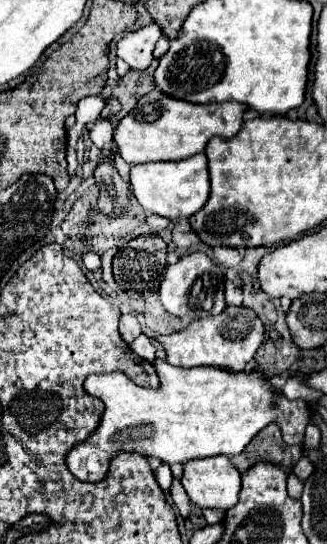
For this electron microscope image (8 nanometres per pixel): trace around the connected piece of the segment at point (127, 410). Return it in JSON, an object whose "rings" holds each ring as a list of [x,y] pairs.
{"rings":[[[155,360],[159,386],[157,388],[143,388],[133,384],[127,376],[121,372],[115,374],[91,375],[84,382],[84,388],[88,394],[103,400],[105,412],[101,416],[99,426],[91,432],[91,436],[85,442],[75,444],[67,456],[67,468],[69,472],[83,480],[83,482],[101,482],[107,474],[109,462],[121,454],[121,452],[137,452],[141,456],[153,456],[165,464],[175,462],[189,462],[197,458],[209,458],[209,456],[233,456],[241,454],[243,448],[251,442],[251,438],[263,430],[269,422],[277,422],[283,434],[283,440],[293,446],[301,444],[305,436],[305,428],[309,424],[309,410],[303,400],[287,400],[283,394],[279,398],[273,398],[271,384],[265,380],[261,372],[239,372],[239,376],[227,376],[225,372],[219,372],[217,368],[175,368],[167,364],[165,360]]]}

